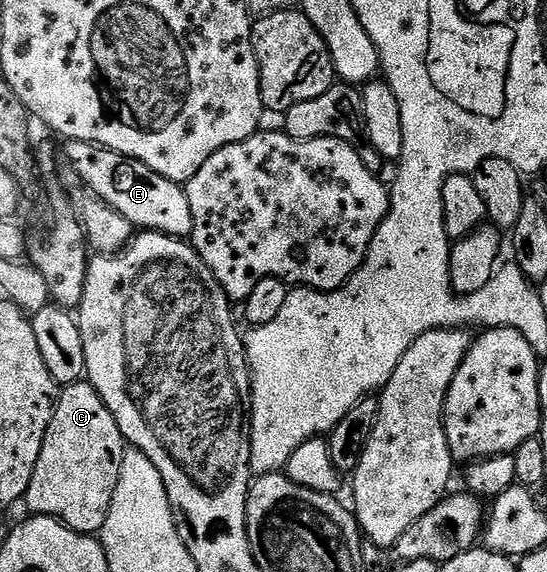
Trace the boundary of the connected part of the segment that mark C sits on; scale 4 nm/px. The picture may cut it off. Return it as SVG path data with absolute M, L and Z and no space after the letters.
M87 381L68 384L55 400L51 425L43 437L43 449L25 494L24 506L29 506L33 515L49 515L80 535L96 536L103 521L107 521L111 497L115 497L115 485L119 485L119 473L126 450L123 433L119 425L115 425L115 417L111 417L97 390Z

